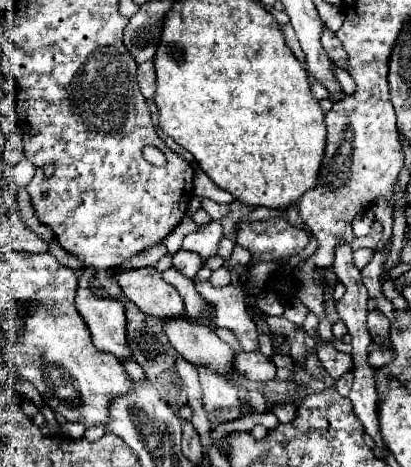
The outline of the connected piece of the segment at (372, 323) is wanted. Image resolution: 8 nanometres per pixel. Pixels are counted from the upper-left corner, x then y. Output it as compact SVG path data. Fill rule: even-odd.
M378 309L368 313L368 331L370 331L374 343L380 343L384 347L392 347L392 343L390 343L390 323Z

